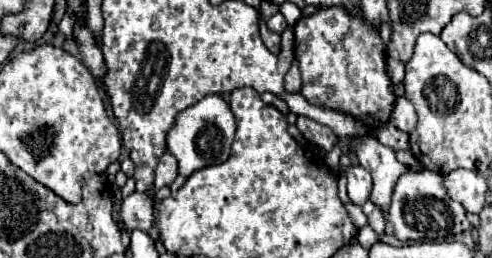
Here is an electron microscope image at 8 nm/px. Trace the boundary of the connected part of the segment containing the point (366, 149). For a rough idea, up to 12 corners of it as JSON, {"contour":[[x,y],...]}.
{"contour":[[351,136],[351,152],[373,176],[371,200],[387,210],[397,178],[407,170],[395,152]]}

